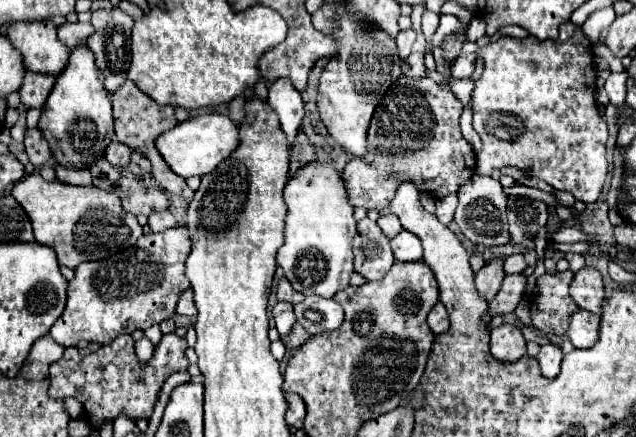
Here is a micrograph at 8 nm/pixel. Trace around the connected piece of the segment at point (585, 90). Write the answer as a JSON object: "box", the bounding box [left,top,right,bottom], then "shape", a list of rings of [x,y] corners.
{"box":[471,22,607,204],"shape":[[[567,22],[559,28],[557,40],[539,42],[533,36],[525,40],[501,36],[479,52],[485,60],[485,70],[475,82],[475,90],[471,94],[473,128],[483,142],[483,148],[477,154],[477,172],[491,176],[493,170],[513,166],[527,172],[527,176],[545,180],[555,190],[571,192],[577,200],[587,204],[595,202],[601,196],[607,178],[607,124],[597,110],[591,42],[583,30]]]}

